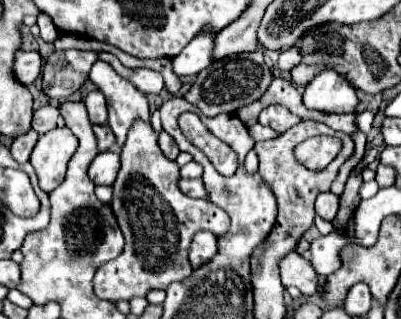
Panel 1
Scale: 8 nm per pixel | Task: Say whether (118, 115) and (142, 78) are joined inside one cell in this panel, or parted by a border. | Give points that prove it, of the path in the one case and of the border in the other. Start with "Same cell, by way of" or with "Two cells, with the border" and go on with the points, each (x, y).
Two cells, with the border (98, 59), (111, 64), (119, 76), (131, 82), (137, 90), (146, 95)

